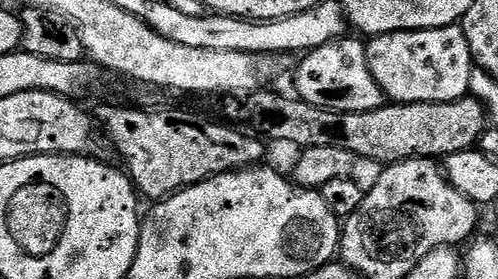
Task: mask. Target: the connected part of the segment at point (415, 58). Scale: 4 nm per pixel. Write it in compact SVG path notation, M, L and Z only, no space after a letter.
M461 25L441 26L431 30L397 30L391 34L376 34L366 42L368 68L380 84L383 95L391 103L451 102L470 94L470 80L476 73L476 63L468 48Z

